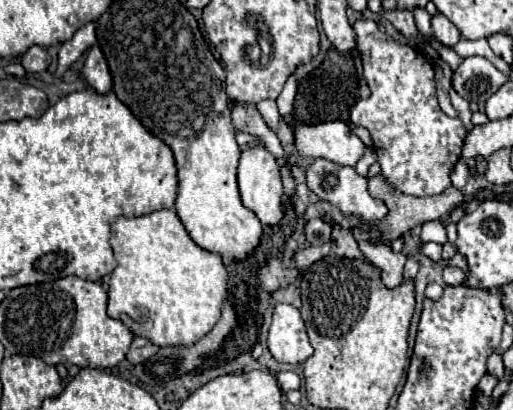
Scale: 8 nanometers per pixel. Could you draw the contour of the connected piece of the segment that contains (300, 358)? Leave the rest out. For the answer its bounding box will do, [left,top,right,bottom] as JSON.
[268,304,312,364]

